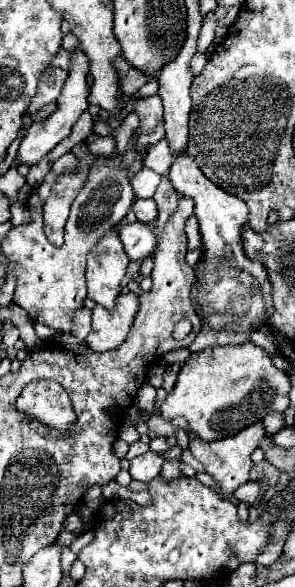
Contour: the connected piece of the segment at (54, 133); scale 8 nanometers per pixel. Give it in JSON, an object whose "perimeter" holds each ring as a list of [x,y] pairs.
{"perimeter":[[[75,48],[73,54],[71,54],[71,64],[69,64],[69,76],[63,84],[63,92],[59,94],[59,98],[55,100],[57,104],[57,110],[41,124],[31,124],[29,130],[27,130],[27,136],[23,138],[21,146],[19,146],[19,160],[21,164],[35,164],[39,162],[45,154],[49,154],[63,138],[67,138],[71,134],[71,128],[73,124],[77,122],[77,118],[87,110],[89,106],[89,82],[87,82],[87,76],[89,76],[89,58],[83,54],[81,48]]]}

